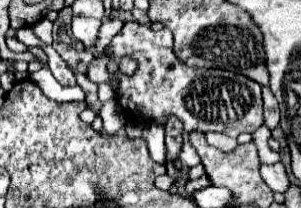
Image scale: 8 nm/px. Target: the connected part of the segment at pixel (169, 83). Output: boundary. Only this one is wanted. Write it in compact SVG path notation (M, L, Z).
M135 21L125 23L125 27L113 37L105 55L95 57L89 65L87 73L91 81L109 83L109 53L113 53L117 61L129 55L139 63L135 75L127 77L119 73L119 103L125 109L127 117L143 123L159 121L161 125L165 125L169 115L177 115L185 123L185 145L179 161L189 167L199 163L195 161L195 149L187 141L191 131L221 131L229 137L239 137L241 133L253 133L263 125L261 85L239 73L199 69L181 63L181 59L177 59L177 55L173 53L173 35L167 27L153 31L149 25L139 25Z

